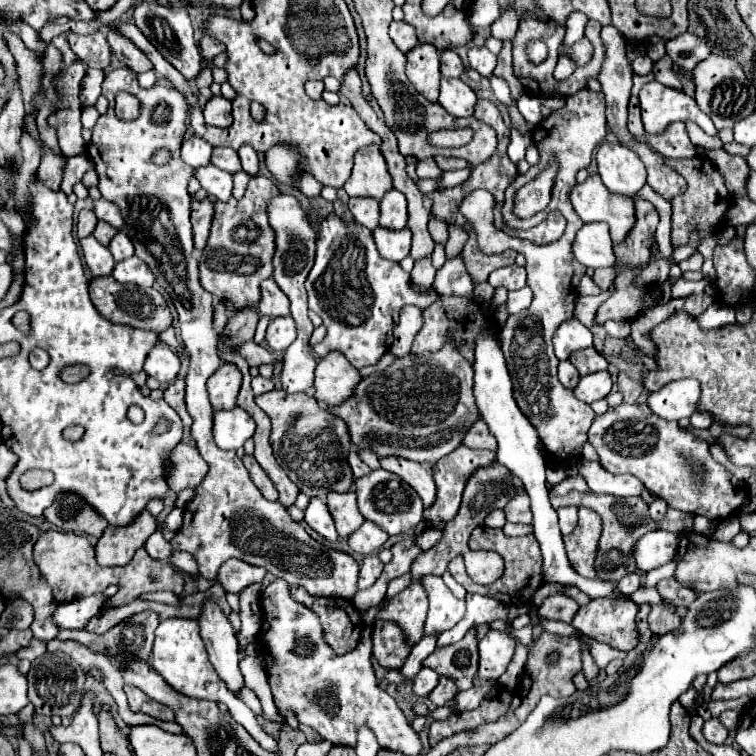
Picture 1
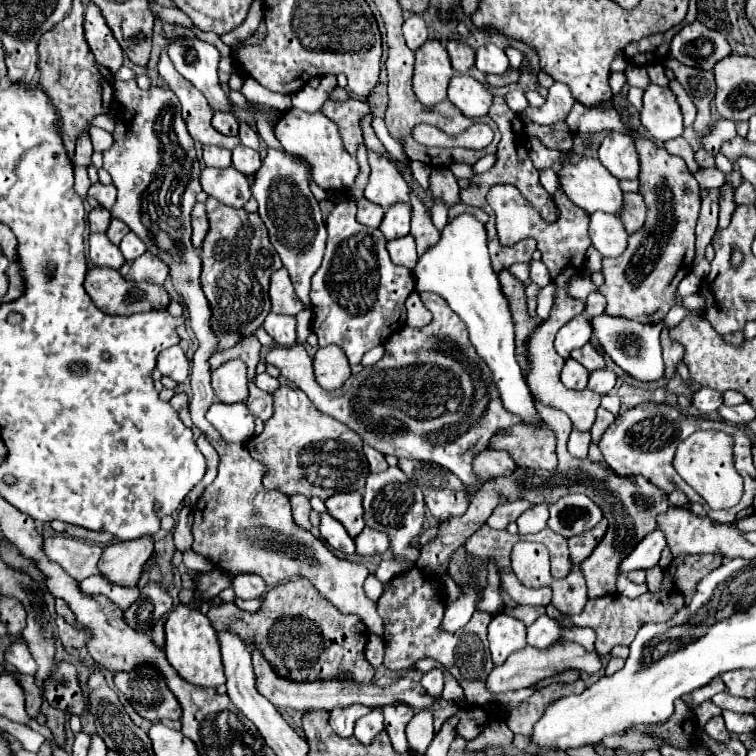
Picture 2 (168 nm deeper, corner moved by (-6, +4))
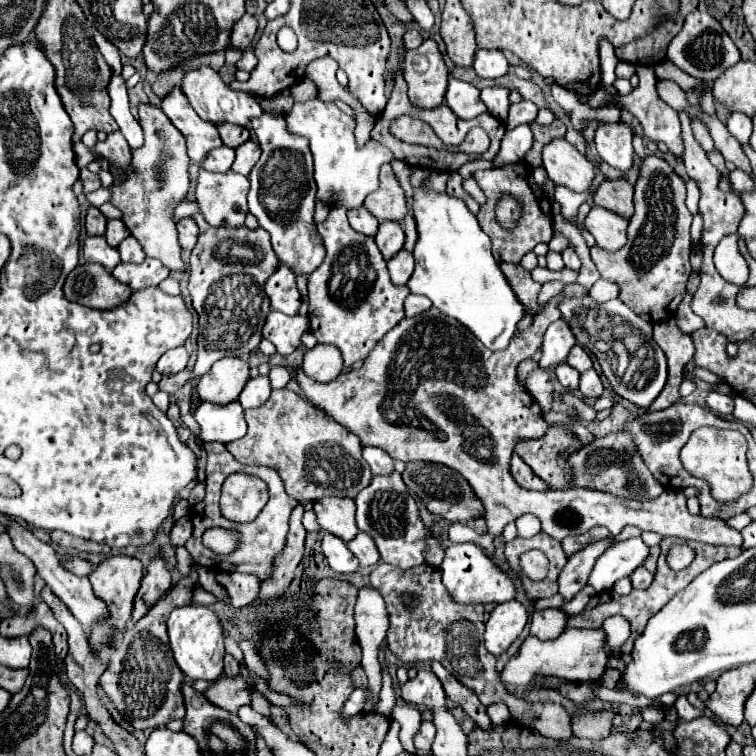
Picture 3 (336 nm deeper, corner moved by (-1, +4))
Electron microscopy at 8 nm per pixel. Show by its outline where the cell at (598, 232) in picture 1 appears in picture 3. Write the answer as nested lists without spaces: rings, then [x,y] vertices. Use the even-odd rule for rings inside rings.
[[[593,206],[585,218],[585,228],[591,232],[595,242],[607,252],[615,252],[625,246],[627,224],[627,218],[601,206]]]

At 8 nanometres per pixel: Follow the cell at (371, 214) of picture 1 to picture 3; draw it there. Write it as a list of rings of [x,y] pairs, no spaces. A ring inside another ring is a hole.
[[[363,206],[349,210],[347,216],[349,216],[349,224],[351,224],[351,228],[355,232],[367,234],[367,236],[375,236],[377,234],[377,228],[379,228],[377,218],[369,210],[365,210]]]

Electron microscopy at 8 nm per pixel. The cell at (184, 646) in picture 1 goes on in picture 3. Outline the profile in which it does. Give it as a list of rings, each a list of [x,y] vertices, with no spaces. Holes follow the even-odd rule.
[[[195,604],[175,608],[167,620],[167,628],[169,628],[169,640],[171,640],[175,662],[179,664],[179,668],[189,680],[213,682],[221,676],[223,656],[225,656],[223,624],[221,624],[221,618],[211,608],[195,606]]]

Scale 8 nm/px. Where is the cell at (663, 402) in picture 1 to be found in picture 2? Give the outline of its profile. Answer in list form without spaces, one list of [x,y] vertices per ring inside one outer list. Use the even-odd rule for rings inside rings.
[[[702,386],[700,390],[692,392],[692,406],[696,410],[700,410],[702,414],[712,414],[716,412],[716,408],[722,404],[722,394],[712,390],[712,388],[706,388]]]

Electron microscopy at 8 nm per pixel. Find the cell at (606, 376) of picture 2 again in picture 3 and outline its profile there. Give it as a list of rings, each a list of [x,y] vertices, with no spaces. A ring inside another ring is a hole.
[[[591,368],[587,372],[581,374],[581,382],[579,382],[579,390],[585,398],[599,398],[603,394],[603,382],[599,378],[599,374]]]

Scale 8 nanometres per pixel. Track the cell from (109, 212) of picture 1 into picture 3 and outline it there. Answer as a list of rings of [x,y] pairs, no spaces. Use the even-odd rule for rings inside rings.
[[[81,168],[81,176],[79,176],[79,180],[83,182],[85,192],[93,192],[93,190],[97,190],[97,188],[101,186],[99,176],[97,176],[97,174],[93,174],[93,172],[89,172],[87,168]]]

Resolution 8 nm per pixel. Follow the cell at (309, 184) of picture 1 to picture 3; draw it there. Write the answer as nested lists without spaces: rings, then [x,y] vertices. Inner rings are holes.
[[[307,100],[295,102],[293,110],[287,114],[289,130],[309,138],[311,152],[315,158],[315,182],[317,182],[317,200],[329,206],[345,206],[347,210],[363,206],[367,194],[379,188],[379,168],[395,156],[381,142],[369,138],[365,146],[357,146],[355,140],[355,120],[343,114],[333,102]]]

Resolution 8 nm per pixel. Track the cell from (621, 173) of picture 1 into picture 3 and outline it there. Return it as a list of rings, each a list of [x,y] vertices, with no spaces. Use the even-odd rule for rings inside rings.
[[[627,122],[603,124],[595,130],[593,142],[603,162],[619,170],[629,170],[633,166],[633,136],[635,130]]]

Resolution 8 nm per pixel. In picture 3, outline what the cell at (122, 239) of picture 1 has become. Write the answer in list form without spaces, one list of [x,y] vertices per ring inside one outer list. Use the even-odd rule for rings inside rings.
[[[133,236],[125,238],[119,244],[119,254],[121,254],[121,260],[123,262],[135,262],[135,264],[139,264],[139,262],[145,260],[145,252],[143,252],[141,244]]]

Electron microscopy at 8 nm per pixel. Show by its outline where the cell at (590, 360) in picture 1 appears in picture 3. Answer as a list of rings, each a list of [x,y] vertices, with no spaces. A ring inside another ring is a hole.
[[[575,344],[575,346],[571,348],[571,352],[569,352],[569,356],[567,356],[567,364],[573,366],[575,370],[579,370],[579,372],[585,372],[585,370],[589,370],[589,368],[593,366],[589,354],[587,354],[579,344]]]

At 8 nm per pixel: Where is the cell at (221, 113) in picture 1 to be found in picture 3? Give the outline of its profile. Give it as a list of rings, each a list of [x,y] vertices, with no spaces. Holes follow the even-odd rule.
[[[223,124],[223,126],[217,126],[217,128],[219,128],[219,134],[221,134],[223,144],[227,144],[229,148],[237,148],[237,146],[241,146],[241,144],[247,142],[249,136],[251,136],[251,132],[249,132],[245,126]]]

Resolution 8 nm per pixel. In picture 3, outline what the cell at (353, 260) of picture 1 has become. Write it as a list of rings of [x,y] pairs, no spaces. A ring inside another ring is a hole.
[[[333,208],[329,218],[317,226],[317,232],[323,240],[327,256],[325,256],[323,264],[309,278],[309,294],[307,294],[307,298],[309,298],[309,326],[311,326],[311,332],[315,334],[317,342],[335,344],[343,354],[345,366],[351,366],[357,360],[365,360],[367,354],[373,350],[373,346],[383,338],[383,334],[387,334],[405,316],[403,302],[409,296],[409,288],[395,286],[389,280],[387,262],[379,254],[375,240],[355,232],[349,226],[345,208]]]

